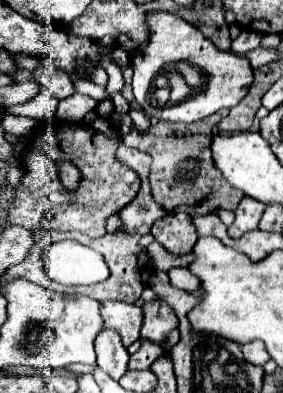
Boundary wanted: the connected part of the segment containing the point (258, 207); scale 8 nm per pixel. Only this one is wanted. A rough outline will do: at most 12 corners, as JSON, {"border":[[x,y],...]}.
{"border":[[251,197],[239,203],[229,237],[257,229],[265,205]]}

